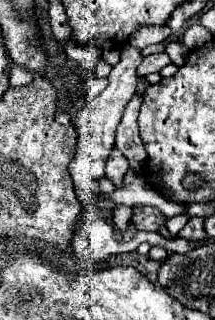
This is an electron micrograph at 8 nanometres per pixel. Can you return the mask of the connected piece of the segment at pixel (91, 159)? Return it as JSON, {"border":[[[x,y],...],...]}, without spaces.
{"border":[[[127,45],[121,49],[121,61],[113,67],[113,71],[109,73],[109,85],[105,87],[103,93],[99,93],[97,97],[90,98],[85,105],[77,112],[74,117],[74,126],[77,130],[77,153],[71,159],[69,165],[69,173],[73,177],[75,183],[75,191],[77,197],[83,201],[99,201],[95,197],[95,193],[99,193],[97,187],[97,179],[103,177],[105,171],[105,161],[113,149],[113,141],[115,141],[115,129],[123,117],[123,109],[127,105],[127,101],[131,101],[131,97],[135,95],[135,87],[137,87],[137,65],[143,61],[139,49]]]}

